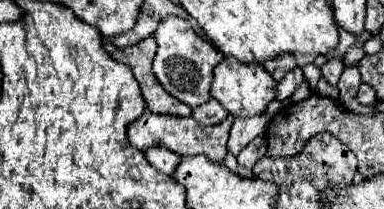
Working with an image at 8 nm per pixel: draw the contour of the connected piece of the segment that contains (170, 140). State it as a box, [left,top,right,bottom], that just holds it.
[128,110,234,164]

